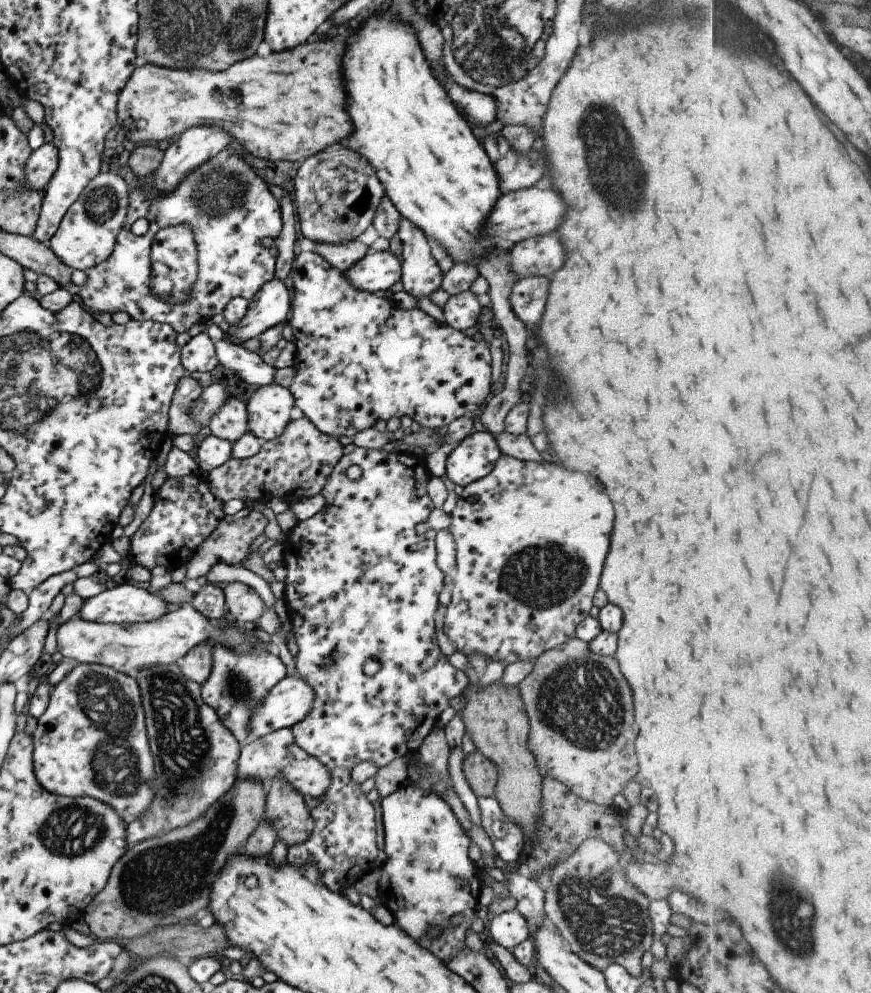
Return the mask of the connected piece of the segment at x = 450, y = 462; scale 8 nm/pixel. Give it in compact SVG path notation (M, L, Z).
M489 432L469 434L446 457L443 474L452 484L465 487L489 474L500 455Z

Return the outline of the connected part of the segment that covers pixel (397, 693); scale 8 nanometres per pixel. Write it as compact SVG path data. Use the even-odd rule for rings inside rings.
M356 447L349 454L342 454L336 460L334 468L321 488L319 493L324 499L324 506L322 507L324 509L321 508L316 514L302 522L297 521L295 526L286 532L281 542L283 548L281 565L287 571L282 599L292 625L292 638L297 643L298 654L295 656L296 675L301 677L303 681L306 681L315 694L312 708L309 710L307 717L300 722L294 723L290 730L293 734L295 745L312 758L315 758L327 771L338 767L351 770L358 763L364 761L371 762L378 769L397 758L408 757L410 754L417 752L419 745L423 742L423 738L436 726L440 712L448 706L447 702L453 697L461 696L465 688L469 686L464 672L453 668L437 646L433 613L439 605L438 597L445 591L447 581L446 575L441 573L436 566L434 548L436 532L429 529L420 536L415 534L415 526L426 522L431 510L434 509L426 492L426 484L430 478L424 455L415 455L407 452L407 450L400 453L387 453L381 450L368 450ZM353 465L362 470L361 477L356 481L349 480L345 476L347 468ZM326 659L330 659L330 665L325 664ZM365 660L376 661L379 665L379 670L373 676L365 676L363 674L362 666L365 664Z

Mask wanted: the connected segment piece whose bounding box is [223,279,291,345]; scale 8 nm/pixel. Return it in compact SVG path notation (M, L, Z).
M272 279L249 300L247 311L242 320L223 333L228 343L240 345L248 339L259 337L265 330L285 320L290 310L290 290L281 280Z

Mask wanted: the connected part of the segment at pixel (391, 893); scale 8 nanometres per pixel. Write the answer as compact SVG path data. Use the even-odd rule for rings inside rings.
M405 783L381 799L381 813L385 846L381 855L382 873L378 882L377 897L380 904L391 913L393 922L398 924L402 932L446 964L453 955L465 947L465 930L470 928L476 914L482 880L480 870L468 856L469 844L472 842L451 808L435 792L423 789L418 784ZM452 916L461 916L461 922L457 926L450 924ZM428 925L441 926L441 934L430 939L425 934Z

